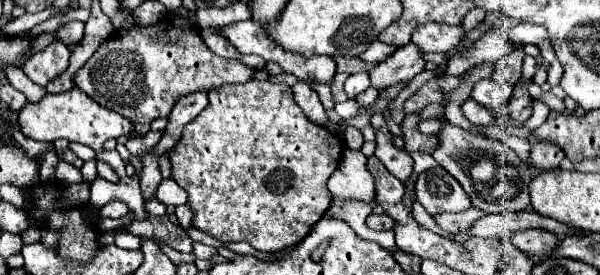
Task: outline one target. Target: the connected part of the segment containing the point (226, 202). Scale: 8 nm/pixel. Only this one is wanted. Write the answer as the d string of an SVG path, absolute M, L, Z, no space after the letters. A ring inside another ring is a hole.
M248 81L244 85L236 85L236 87L216 87L216 89L210 89L208 91L208 97L210 97L210 103L206 105L206 109L196 117L192 119L184 131L182 131L182 137L180 137L180 143L176 143L176 147L172 147L170 151L170 159L172 159L172 179L186 189L188 193L188 203L194 211L194 227L216 237L218 241L222 243L230 243L230 241L246 241L250 243L254 249L258 251L268 251L268 253L274 253L274 251L282 251L286 247L292 247L292 245L298 245L302 243L308 233L312 231L312 227L322 219L322 215L328 211L330 203L332 203L332 195L328 191L328 179L332 177L332 173L338 169L340 161L342 161L342 153L344 153L344 139L338 137L334 131L318 125L318 123L312 123L304 113L302 109L298 107L298 103L294 101L294 93L288 85L272 85L268 81Z

